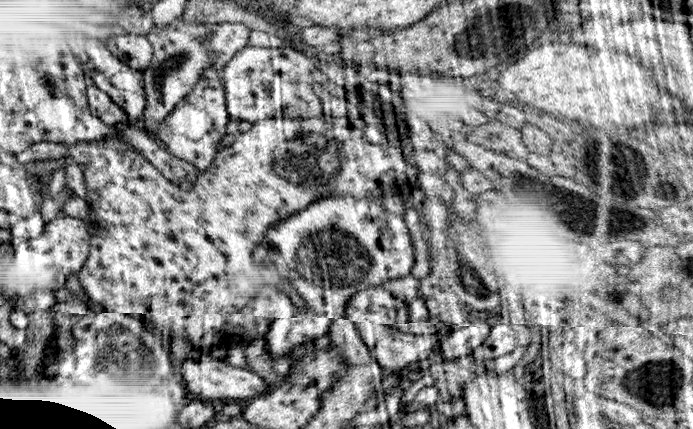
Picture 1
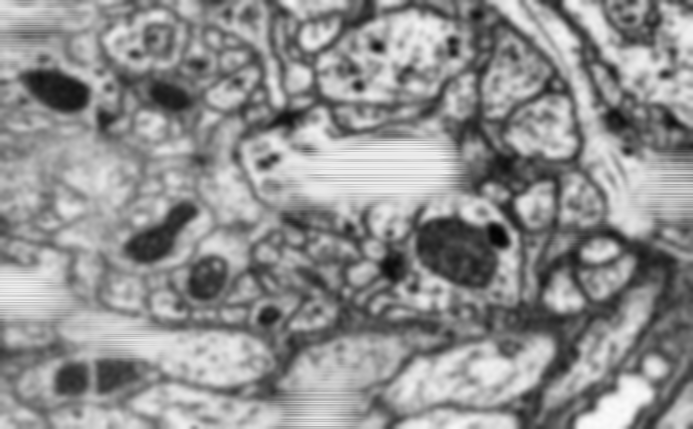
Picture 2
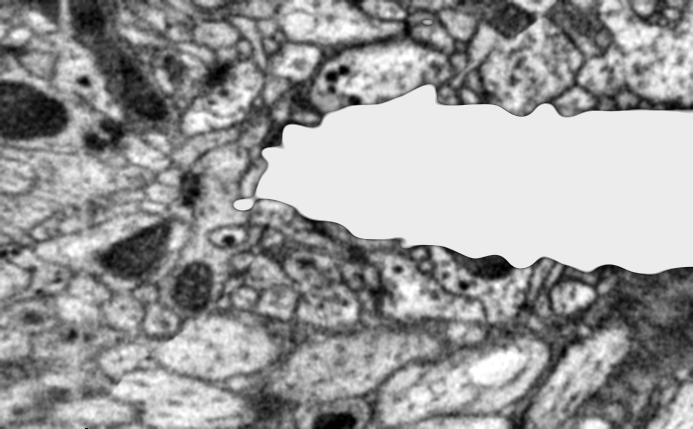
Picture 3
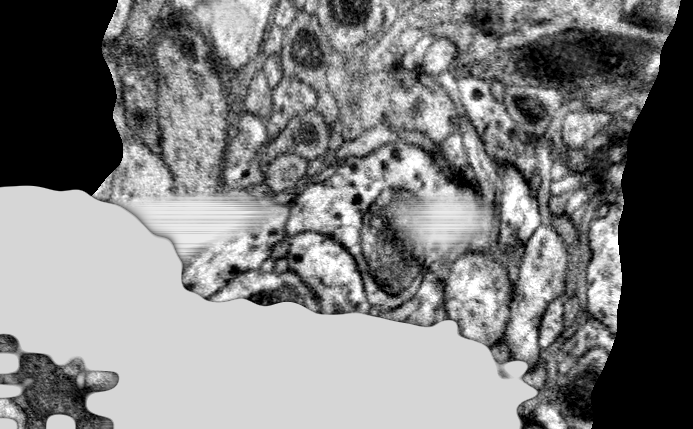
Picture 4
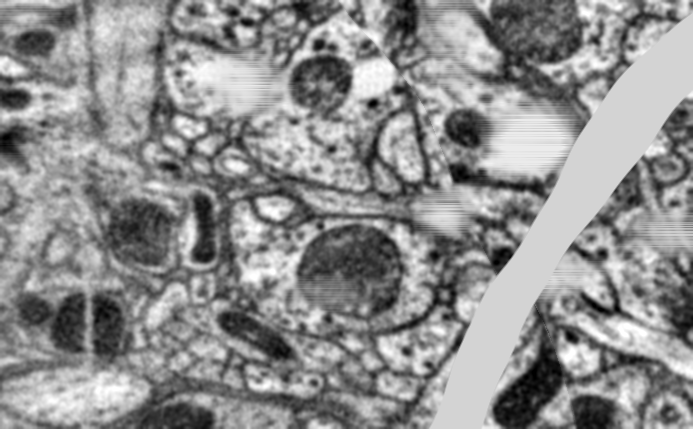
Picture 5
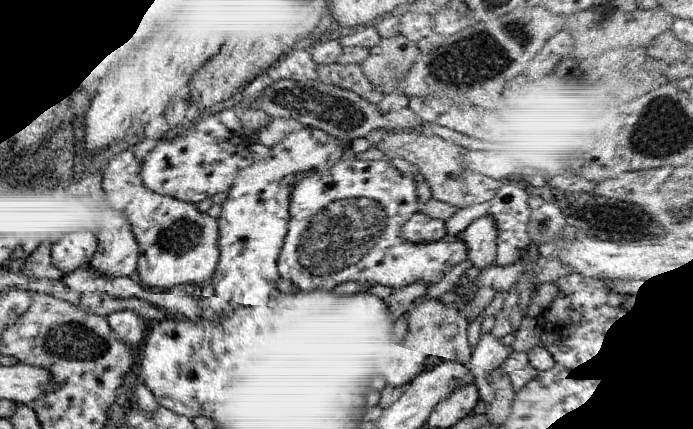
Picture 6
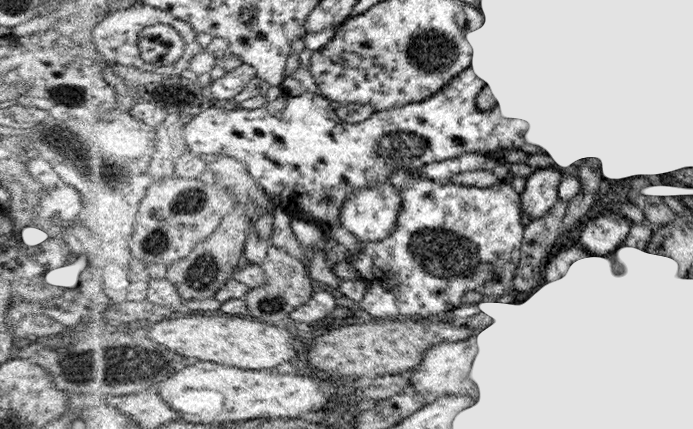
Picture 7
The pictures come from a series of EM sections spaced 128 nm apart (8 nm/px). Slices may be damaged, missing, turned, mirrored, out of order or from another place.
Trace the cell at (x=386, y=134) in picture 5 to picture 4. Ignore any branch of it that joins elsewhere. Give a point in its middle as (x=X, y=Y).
(x=478, y=292)

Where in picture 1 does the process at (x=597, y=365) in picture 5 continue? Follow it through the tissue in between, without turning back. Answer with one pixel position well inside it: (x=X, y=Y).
(x=133, y=50)

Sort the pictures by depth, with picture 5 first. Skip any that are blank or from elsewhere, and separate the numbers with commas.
5, 1, 6, 4, 3, 2, 7

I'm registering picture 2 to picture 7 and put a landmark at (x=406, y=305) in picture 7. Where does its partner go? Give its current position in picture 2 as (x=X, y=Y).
(x=411, y=297)

